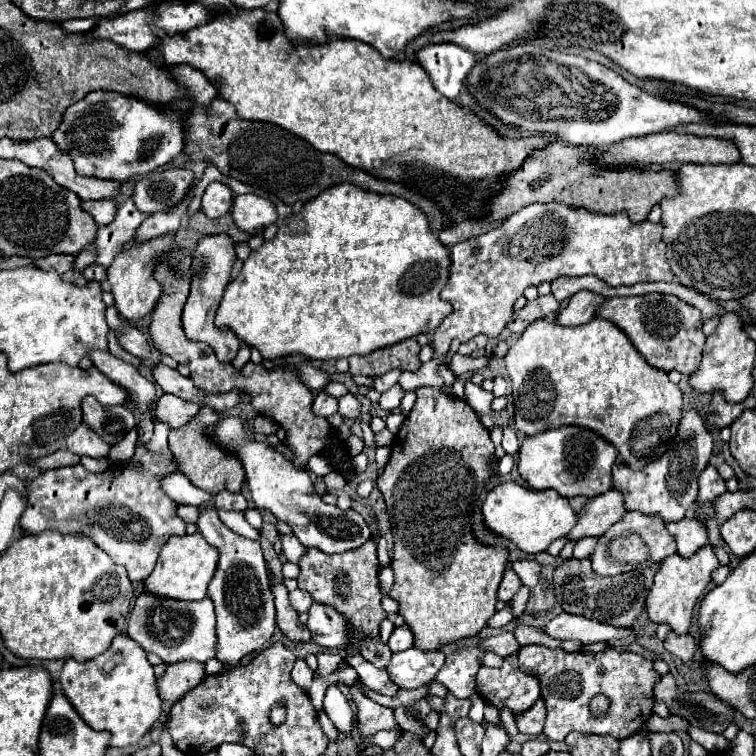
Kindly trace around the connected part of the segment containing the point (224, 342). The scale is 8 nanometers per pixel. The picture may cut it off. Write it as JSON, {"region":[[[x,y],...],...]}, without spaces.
{"region":[[[207,235],[199,241],[197,249],[193,251],[193,279],[191,279],[191,293],[189,299],[183,307],[183,329],[187,339],[191,341],[205,341],[217,355],[219,361],[223,363],[231,363],[239,351],[239,339],[235,337],[235,333],[227,331],[227,329],[217,329],[213,325],[213,317],[217,313],[217,307],[221,303],[223,297],[223,289],[231,279],[231,267],[233,261],[237,259],[233,243],[227,235]]]}

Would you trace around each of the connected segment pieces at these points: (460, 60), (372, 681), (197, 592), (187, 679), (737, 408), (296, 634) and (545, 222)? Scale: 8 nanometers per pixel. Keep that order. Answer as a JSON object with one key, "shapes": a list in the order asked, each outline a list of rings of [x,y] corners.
{"shapes":[[[[437,43],[419,51],[419,63],[429,73],[431,81],[439,85],[439,93],[455,101],[461,93],[465,73],[479,61],[479,53],[459,47],[455,43]]],[[[359,653],[351,655],[349,659],[345,659],[345,665],[347,667],[353,667],[359,673],[361,681],[369,689],[373,689],[373,691],[377,691],[381,695],[389,695],[389,697],[395,697],[397,695],[399,687],[397,685],[391,685],[391,679],[387,677],[387,671],[385,669],[377,669],[367,659],[363,659]]],[[[201,533],[171,537],[167,545],[161,549],[157,565],[153,573],[145,579],[143,589],[157,597],[169,597],[179,601],[201,601],[207,595],[207,585],[215,573],[217,565],[217,549],[211,549],[207,541],[203,541]]],[[[181,661],[181,665],[167,665],[165,673],[157,679],[157,691],[163,701],[175,703],[179,701],[187,691],[191,691],[195,685],[203,679],[203,665],[195,661]]],[[[715,393],[711,399],[711,405],[707,409],[707,425],[713,427],[729,427],[745,409],[755,409],[755,397],[747,397],[741,403],[725,403],[721,393]]],[[[269,571],[269,579],[271,579],[271,591],[275,597],[275,611],[277,611],[277,625],[283,631],[283,635],[291,641],[301,641],[307,643],[311,641],[311,633],[307,633],[307,627],[301,625],[297,621],[297,611],[291,607],[289,603],[289,591],[283,585],[281,579],[277,579],[271,571]]],[[[543,203],[523,207],[521,211],[503,219],[503,223],[491,229],[489,233],[467,239],[459,245],[451,245],[449,279],[441,291],[441,297],[453,305],[453,313],[445,317],[445,321],[433,333],[431,341],[433,359],[443,361],[451,345],[451,339],[455,337],[465,343],[479,333],[499,335],[513,315],[513,303],[523,295],[523,291],[529,285],[539,285],[543,281],[553,281],[557,277],[579,277],[579,275],[597,275],[609,287],[635,285],[641,281],[667,281],[667,283],[673,281],[675,277],[665,259],[665,245],[661,233],[663,233],[661,223],[651,221],[631,223],[625,213],[595,215],[587,213],[585,209],[571,209],[569,205],[563,203]]]]}

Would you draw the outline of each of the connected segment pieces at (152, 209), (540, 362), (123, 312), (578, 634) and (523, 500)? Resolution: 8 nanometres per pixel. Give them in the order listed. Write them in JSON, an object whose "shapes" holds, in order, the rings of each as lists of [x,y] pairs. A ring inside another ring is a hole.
{"shapes":[[[[161,169],[149,173],[135,185],[133,201],[143,213],[165,213],[177,207],[193,185],[191,169]]],[[[597,317],[591,319],[589,323],[585,325],[579,325],[579,327],[561,327],[561,325],[555,325],[555,321],[547,321],[547,319],[539,319],[535,323],[531,323],[521,339],[517,343],[513,343],[509,347],[509,351],[505,353],[505,365],[507,365],[507,373],[509,373],[509,379],[513,383],[513,399],[515,399],[515,427],[525,433],[525,435],[537,435],[537,433],[543,433],[547,429],[557,429],[561,425],[579,425],[583,429],[589,429],[593,433],[597,433],[599,437],[603,437],[607,443],[611,443],[617,451],[619,451],[619,457],[621,457],[621,463],[627,465],[629,469],[643,469],[647,463],[659,459],[673,443],[673,439],[677,437],[677,429],[679,429],[679,423],[681,423],[681,407],[683,407],[683,393],[681,389],[671,383],[671,379],[667,377],[665,371],[661,369],[655,369],[651,365],[647,365],[647,361],[643,361],[643,357],[639,357],[635,353],[635,347],[631,345],[631,341],[627,341],[627,337],[623,337],[621,329],[615,329],[615,325],[611,325],[609,321],[599,321]]],[[[163,235],[151,243],[127,245],[127,249],[123,249],[119,255],[115,255],[111,267],[107,269],[107,281],[111,285],[115,307],[125,321],[139,321],[147,313],[153,311],[155,301],[159,299],[159,293],[161,293],[157,281],[153,279],[153,265],[171,247],[173,247],[173,235]]],[[[561,613],[551,619],[543,631],[555,639],[573,639],[579,643],[605,643],[609,639],[619,639],[627,635],[635,635],[633,629],[611,629],[611,625],[603,625],[599,621],[591,621],[587,617],[575,617],[571,613]]],[[[513,481],[493,487],[481,505],[481,513],[483,523],[491,533],[515,543],[515,547],[527,555],[545,551],[551,541],[565,537],[577,521],[577,515],[565,497],[559,497],[555,491],[533,491]]]]}

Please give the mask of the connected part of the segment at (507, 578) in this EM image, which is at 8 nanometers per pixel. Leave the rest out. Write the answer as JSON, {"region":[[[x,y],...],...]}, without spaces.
{"region":[[[507,565],[505,573],[503,573],[503,579],[501,579],[501,585],[499,585],[499,591],[497,591],[497,597],[507,603],[507,601],[511,601],[511,597],[517,593],[519,587],[521,587],[519,577],[517,577],[515,571]]]}

